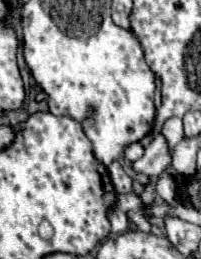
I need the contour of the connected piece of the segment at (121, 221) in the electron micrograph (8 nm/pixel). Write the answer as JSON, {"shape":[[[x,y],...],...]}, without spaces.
{"shape":[[[111,210],[107,218],[109,218],[109,222],[111,222],[111,232],[113,232],[113,234],[121,234],[121,232],[127,232],[127,228],[129,228],[129,220],[127,220],[125,212],[119,212],[119,210]]]}

